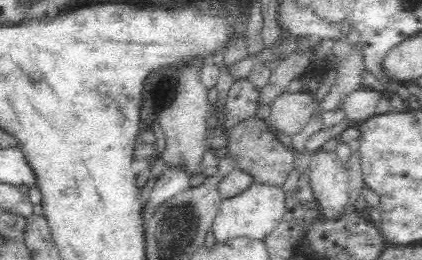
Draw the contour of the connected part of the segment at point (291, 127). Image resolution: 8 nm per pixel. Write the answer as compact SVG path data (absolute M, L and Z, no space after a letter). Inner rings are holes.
M284 92L270 104L269 121L272 127L294 136L309 122L316 109L316 102L311 93Z

